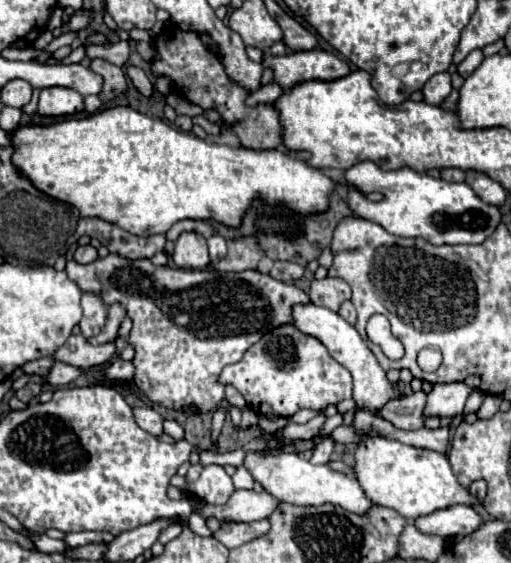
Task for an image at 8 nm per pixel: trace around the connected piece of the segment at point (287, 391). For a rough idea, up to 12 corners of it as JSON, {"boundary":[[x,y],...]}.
{"boundary":[[295,326],[225,366],[257,414],[351,398],[351,374]]}

